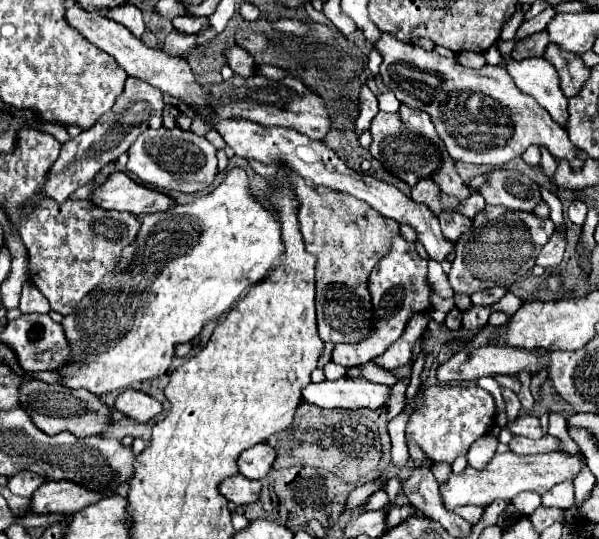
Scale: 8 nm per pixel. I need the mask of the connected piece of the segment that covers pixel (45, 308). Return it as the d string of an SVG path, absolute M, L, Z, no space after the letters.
M26 282L22 286L22 298L20 298L20 306L18 306L22 312L50 312L50 306L48 306L48 300L36 290L36 286L32 286L30 282Z

